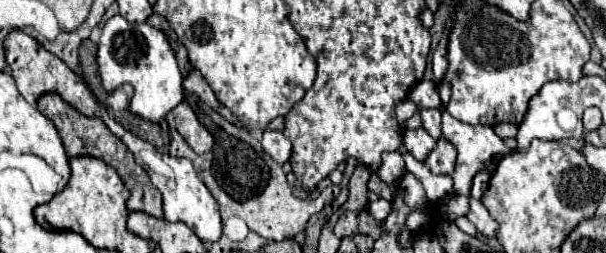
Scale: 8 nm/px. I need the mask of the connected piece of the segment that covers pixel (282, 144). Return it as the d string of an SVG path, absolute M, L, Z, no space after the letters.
M266 130L262 136L262 148L264 152L268 152L278 164L284 164L290 160L292 154L292 144L290 140L282 134L282 132L274 132L274 130Z

